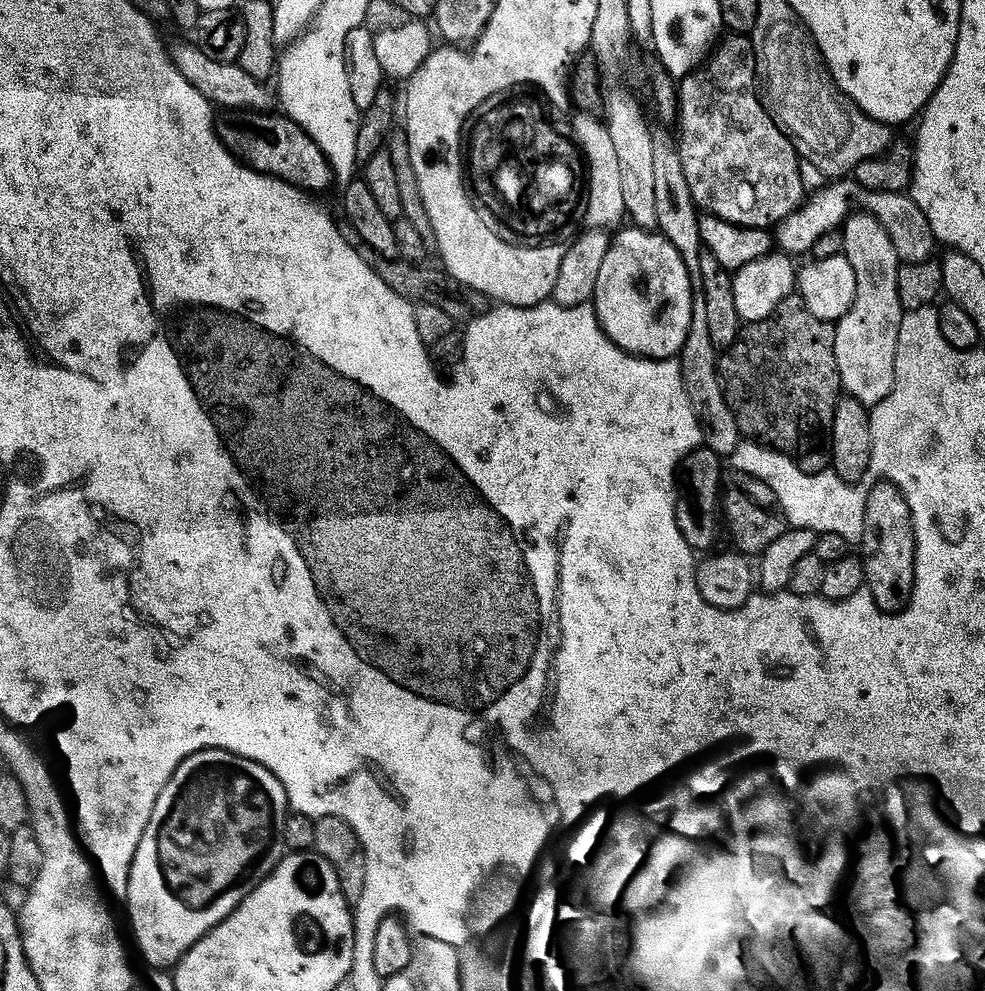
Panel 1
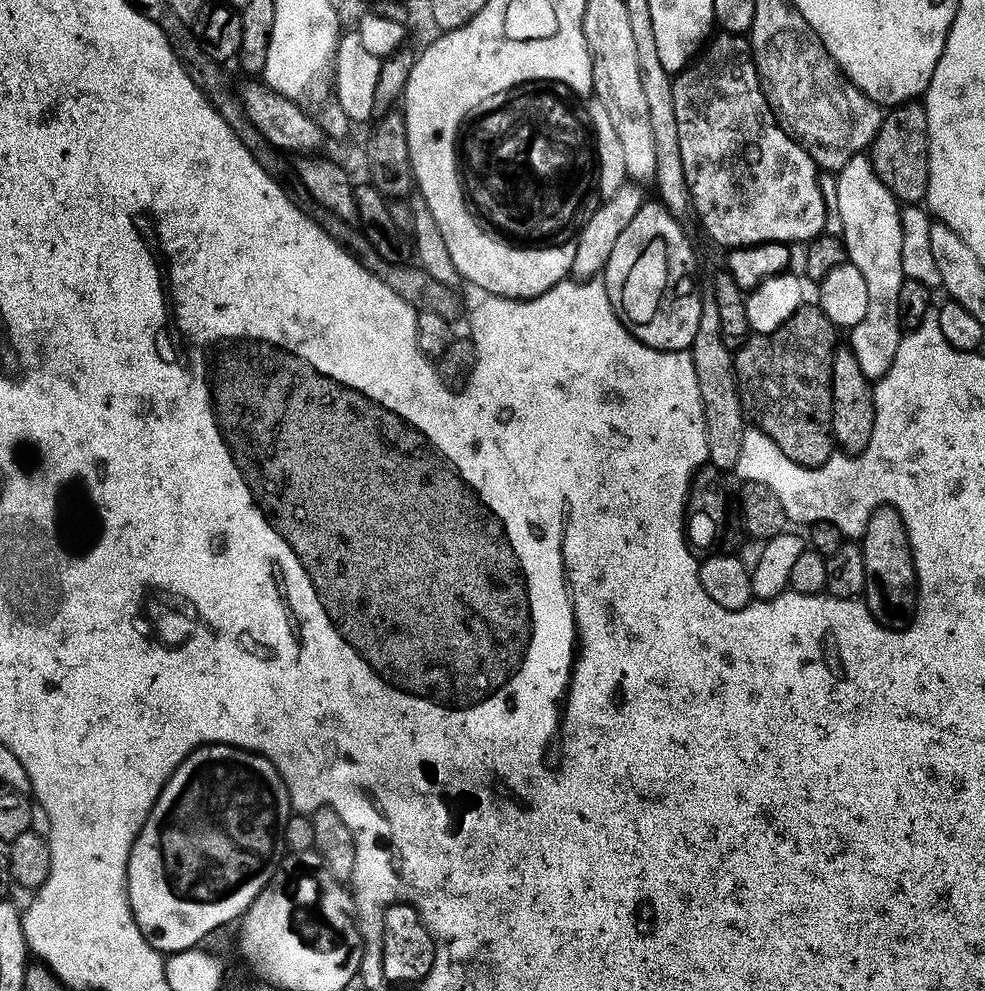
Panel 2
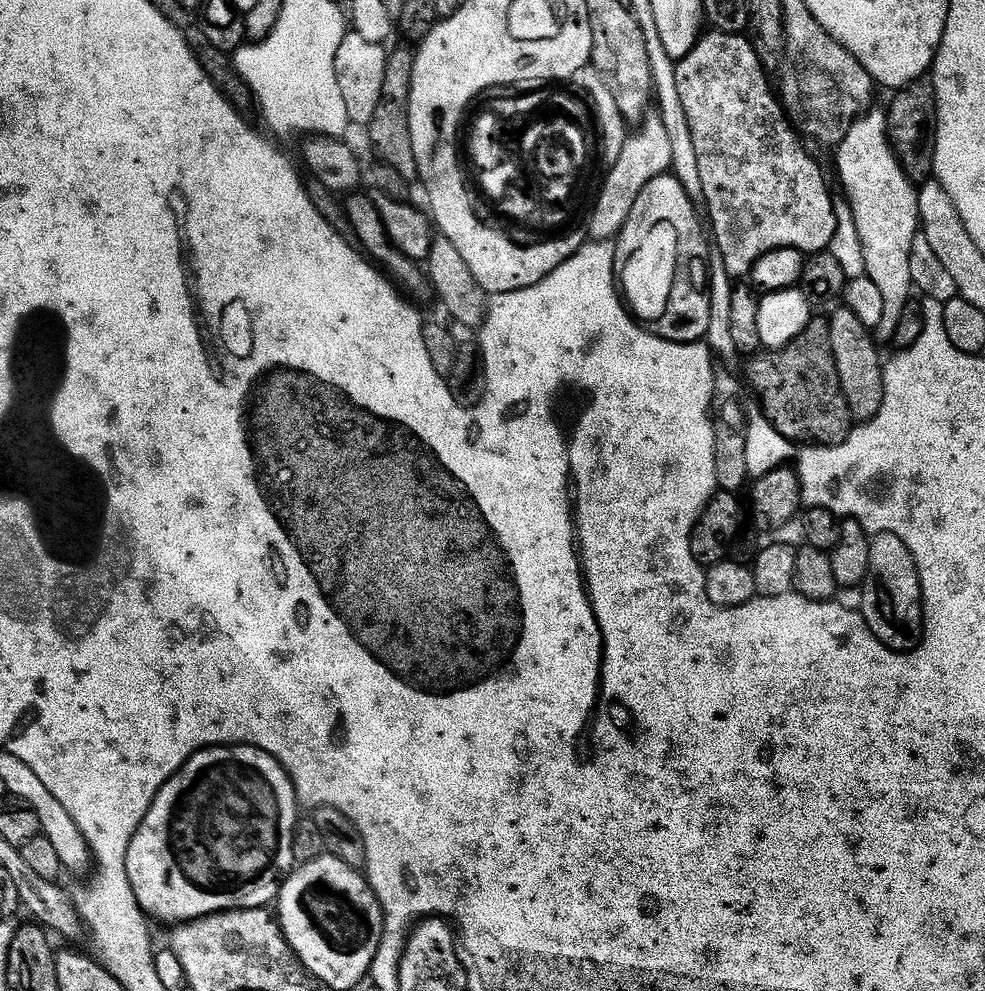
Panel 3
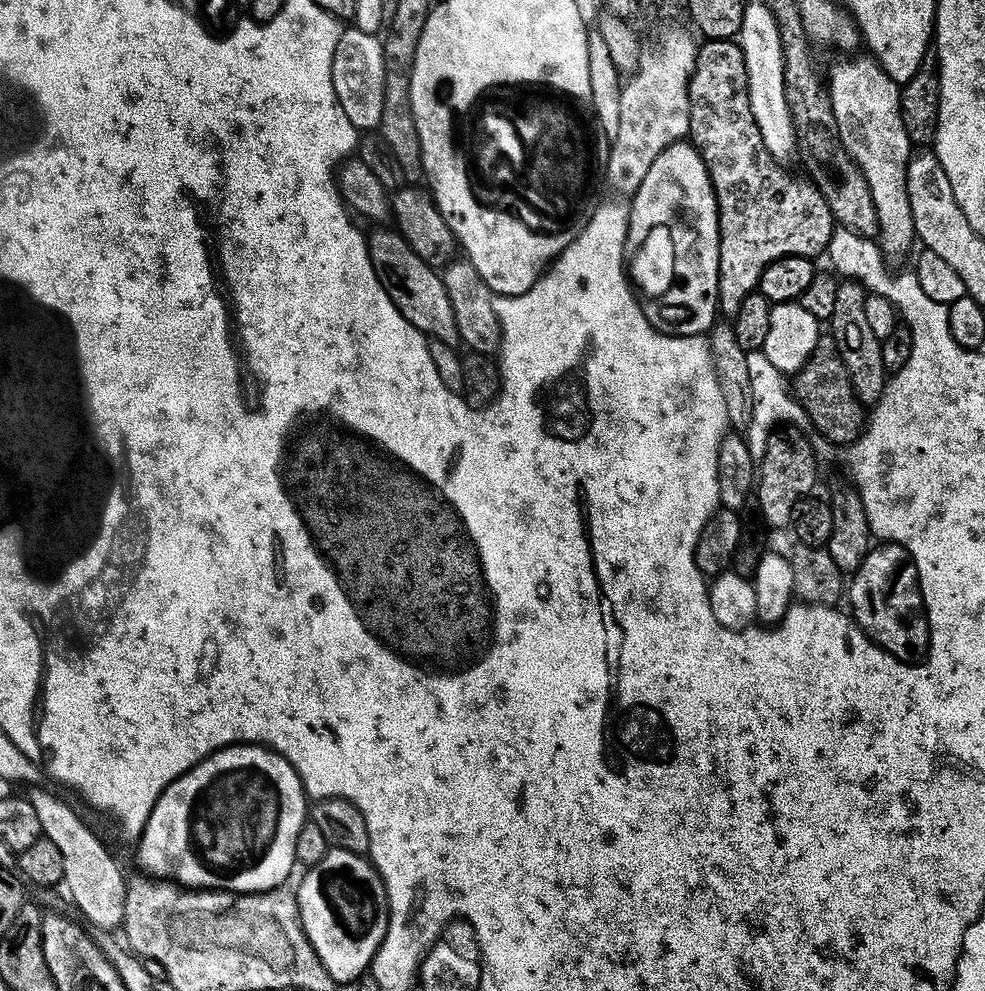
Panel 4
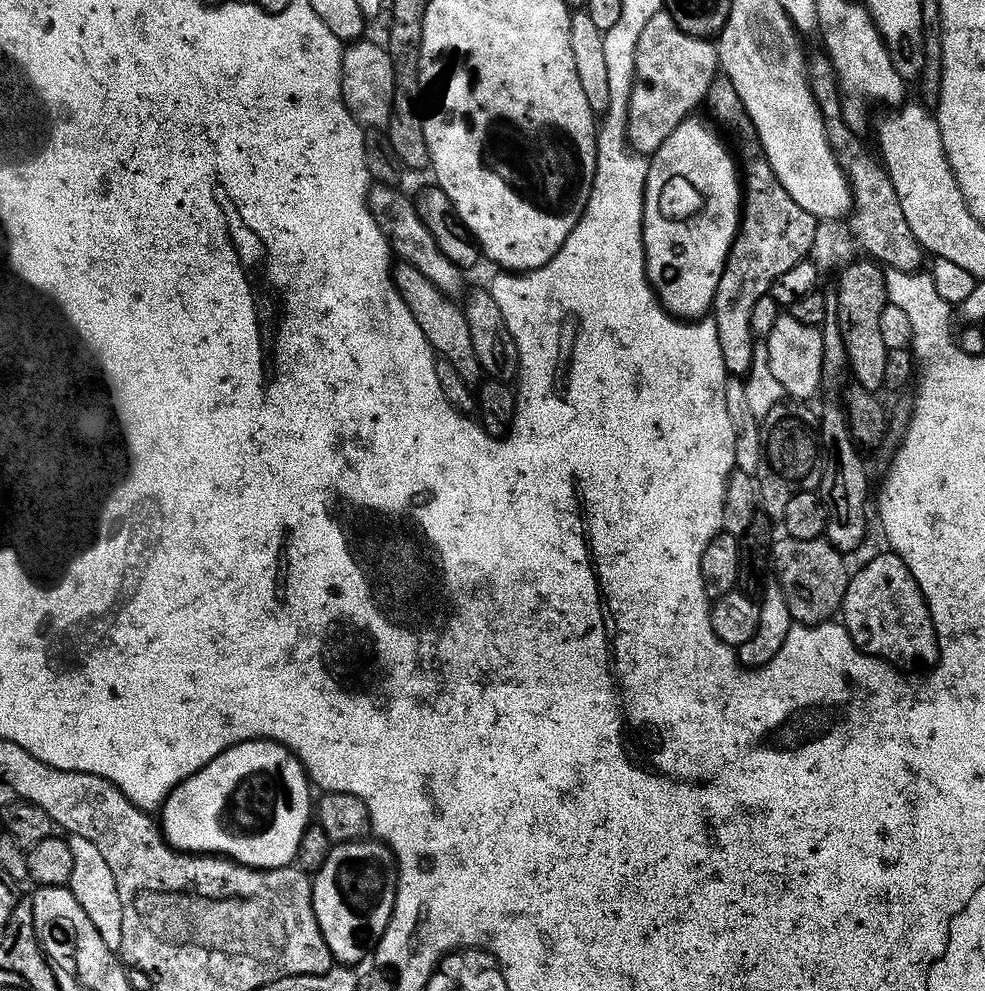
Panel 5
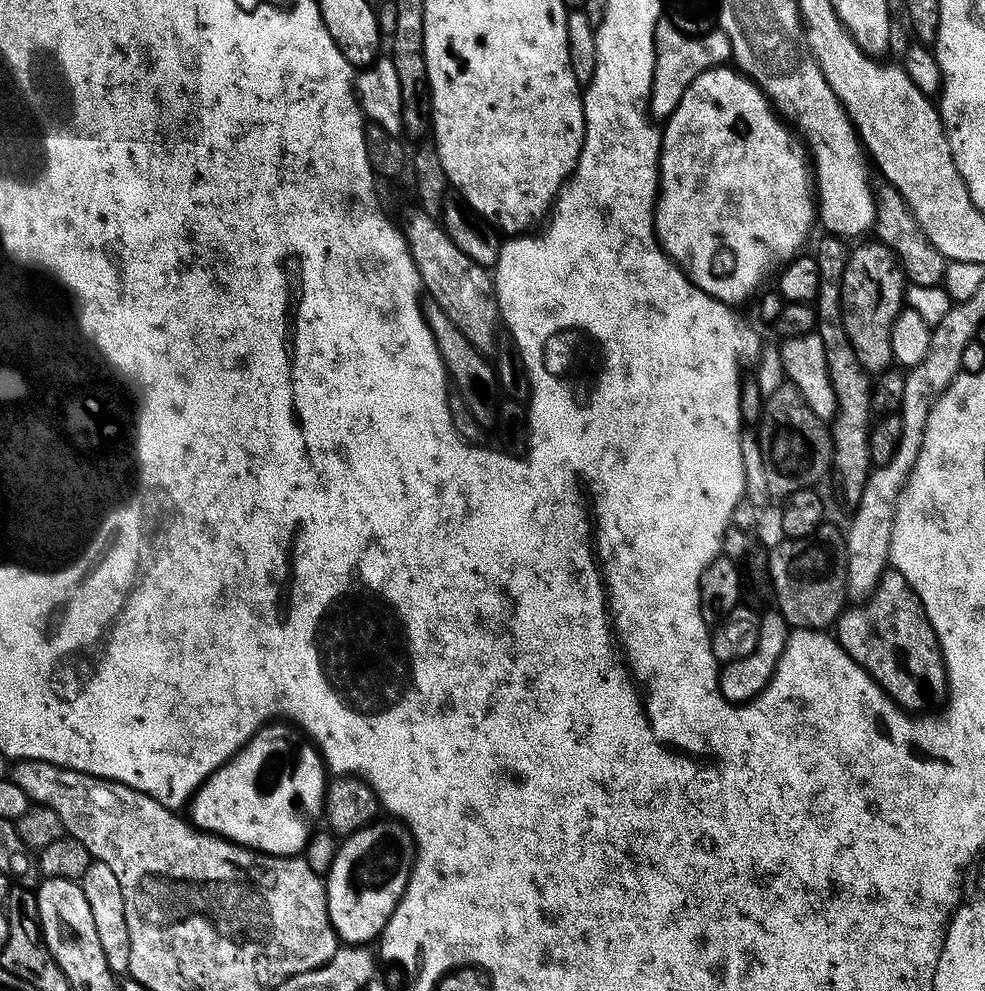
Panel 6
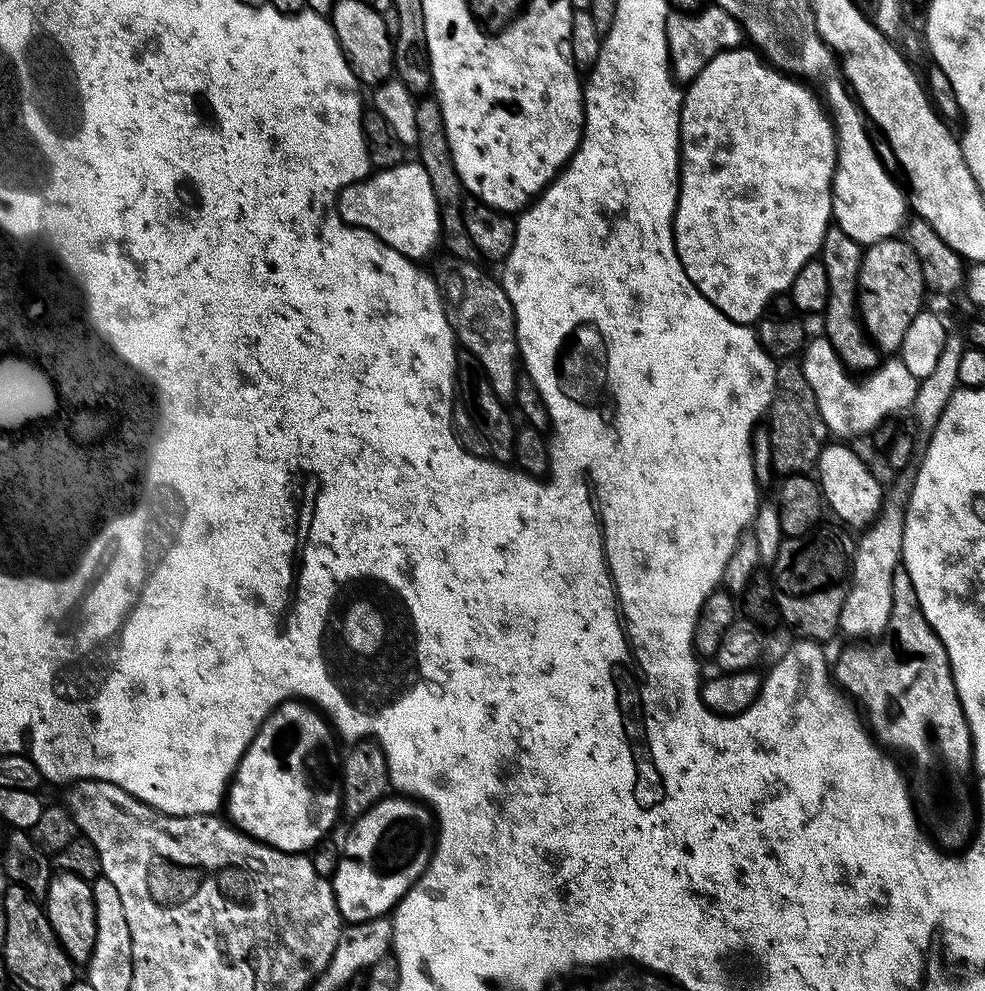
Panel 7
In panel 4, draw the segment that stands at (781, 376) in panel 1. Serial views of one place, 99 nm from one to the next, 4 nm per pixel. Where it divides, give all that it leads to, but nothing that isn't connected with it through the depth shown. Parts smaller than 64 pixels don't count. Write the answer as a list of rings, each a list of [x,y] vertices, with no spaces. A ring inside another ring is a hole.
[[[821,334],[810,358],[795,373],[793,380],[790,384],[791,391],[812,420],[812,427],[816,432],[820,431],[830,443],[841,446],[853,444],[862,435],[866,423],[866,408],[854,394],[840,351],[830,334]]]

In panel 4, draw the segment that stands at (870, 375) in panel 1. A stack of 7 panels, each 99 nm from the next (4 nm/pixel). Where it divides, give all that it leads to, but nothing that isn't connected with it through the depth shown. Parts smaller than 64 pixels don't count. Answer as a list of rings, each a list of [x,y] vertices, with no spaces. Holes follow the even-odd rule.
[[[848,54],[845,60],[840,60],[832,68],[832,73],[827,73],[826,82],[828,89],[828,96],[832,100],[832,109],[834,110],[834,118],[838,126],[838,134],[842,146],[846,146],[846,150],[850,154],[850,158],[854,158],[854,162],[858,166],[858,170],[862,170],[862,174],[866,178],[866,186],[870,186],[870,198],[874,198],[874,210],[878,214],[878,243],[880,251],[884,253],[885,257],[900,260],[908,251],[913,251],[912,244],[917,243],[916,231],[914,230],[914,214],[910,214],[910,194],[906,194],[906,170],[908,169],[908,162],[914,154],[914,145],[912,139],[906,134],[904,123],[902,122],[902,114],[900,113],[900,90],[901,85],[894,82],[894,78],[890,78],[890,74],[886,74],[886,70],[882,70],[882,66],[870,54],[863,54],[864,56],[852,56],[856,54]]]

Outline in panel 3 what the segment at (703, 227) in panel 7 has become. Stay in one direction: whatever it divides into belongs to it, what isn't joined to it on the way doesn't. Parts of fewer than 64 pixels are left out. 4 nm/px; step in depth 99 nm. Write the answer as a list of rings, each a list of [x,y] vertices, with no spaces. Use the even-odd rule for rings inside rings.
[[[665,174],[650,178],[650,182],[646,182],[646,186],[642,186],[642,190],[638,190],[638,198],[634,198],[634,206],[630,206],[630,214],[626,218],[626,222],[614,237],[612,250],[614,266],[616,267],[615,273],[618,277],[618,288],[626,301],[627,307],[630,309],[631,315],[639,323],[645,325],[648,331],[654,333],[655,336],[660,336],[664,340],[677,340],[679,344],[686,344],[690,340],[703,338],[706,334],[706,322],[710,322],[710,302],[708,301],[708,249],[710,240],[706,235],[705,225],[702,220],[702,225],[700,225],[700,220],[696,216],[699,216],[698,209],[692,205],[692,199],[688,197],[686,190],[682,190],[676,176]]]

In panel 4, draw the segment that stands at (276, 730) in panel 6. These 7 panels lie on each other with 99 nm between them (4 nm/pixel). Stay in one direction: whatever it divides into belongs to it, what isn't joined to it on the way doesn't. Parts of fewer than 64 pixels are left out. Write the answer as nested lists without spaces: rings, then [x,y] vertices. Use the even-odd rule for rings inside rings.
[[[234,744],[226,748],[219,748],[210,753],[204,760],[199,760],[186,774],[182,774],[158,798],[154,810],[150,810],[150,818],[146,822],[143,832],[138,837],[140,845],[136,848],[136,860],[143,871],[153,878],[171,878],[175,883],[189,890],[219,890],[221,892],[269,892],[271,888],[281,887],[284,879],[291,874],[292,868],[297,867],[294,854],[294,838],[298,838],[298,830],[302,830],[306,813],[310,804],[294,766],[286,762],[270,748],[258,744]]]

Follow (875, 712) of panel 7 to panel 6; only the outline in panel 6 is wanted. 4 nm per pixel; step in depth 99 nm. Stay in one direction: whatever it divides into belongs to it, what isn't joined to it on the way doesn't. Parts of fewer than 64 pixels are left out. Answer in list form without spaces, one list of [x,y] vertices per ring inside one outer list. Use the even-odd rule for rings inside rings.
[[[895,570],[885,571],[869,599],[855,606],[845,607],[838,621],[838,639],[840,644],[872,676],[873,682],[879,686],[894,703],[905,710],[924,710],[927,704],[943,701],[946,696],[948,673],[944,663],[944,655],[936,637],[933,617],[924,609],[920,601],[921,593],[914,587],[913,581],[907,580],[902,573]]]

